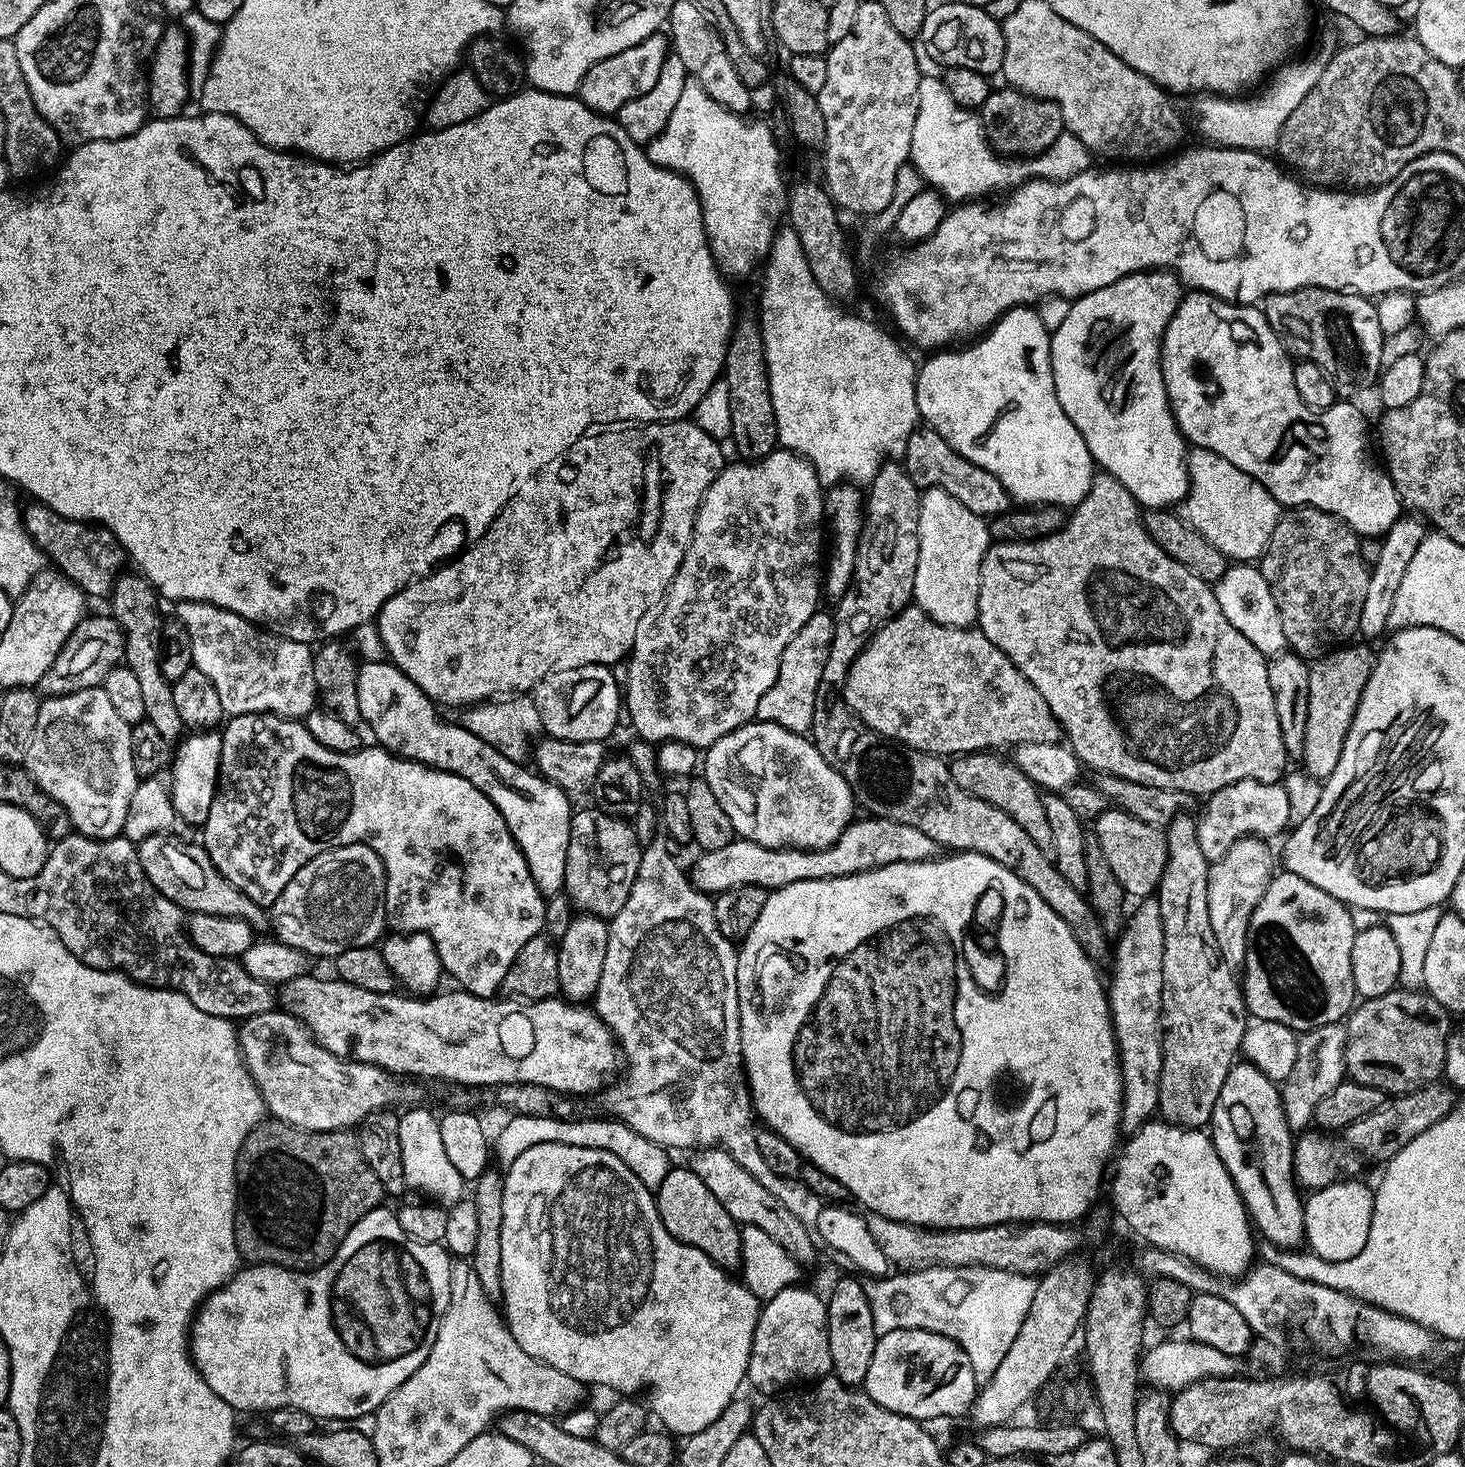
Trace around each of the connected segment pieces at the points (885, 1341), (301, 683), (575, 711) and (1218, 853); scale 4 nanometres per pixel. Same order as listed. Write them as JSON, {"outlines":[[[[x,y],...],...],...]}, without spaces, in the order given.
{"outlines":[[[[921,1328],[894,1330],[877,1339],[874,1358],[870,1358],[870,1370],[866,1370],[862,1388],[871,1400],[878,1402],[878,1406],[921,1422],[936,1420],[939,1416],[971,1413],[972,1403],[978,1395],[978,1381],[974,1378],[970,1358],[966,1358],[964,1351],[949,1336]]],[[[181,600],[175,608],[175,619],[182,621],[190,634],[193,665],[214,682],[222,710],[229,717],[266,712],[303,718],[317,707],[314,652],[305,641],[277,636],[230,610],[206,602]]],[[[580,664],[576,668],[558,668],[550,671],[536,683],[534,691],[531,693],[532,701],[538,706],[538,718],[540,719],[540,727],[548,736],[556,736],[559,740],[599,740],[607,741],[607,736],[610,735],[616,728],[619,716],[622,716],[622,688],[621,685],[616,685],[616,680],[612,677],[613,669],[602,664]]],[[[1257,780],[1234,782],[1212,793],[1203,804],[1204,813],[1199,814],[1196,829],[1198,842],[1202,845],[1202,854],[1206,854],[1209,862],[1222,859],[1226,850],[1230,850],[1234,842],[1243,840],[1245,836],[1269,838],[1268,836],[1278,835],[1280,831],[1283,833],[1289,827],[1288,820],[1291,821],[1294,816],[1290,810],[1290,798],[1287,797],[1283,783],[1280,782],[1274,784],[1263,784]]]]}

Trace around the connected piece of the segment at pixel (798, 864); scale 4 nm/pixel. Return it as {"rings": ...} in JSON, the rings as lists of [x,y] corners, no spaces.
{"rings":[[[885,816],[853,819],[834,843],[825,848],[767,848],[753,840],[733,838],[722,850],[701,851],[690,868],[690,879],[699,892],[715,894],[734,886],[762,886],[775,890],[794,882],[842,878],[859,872],[869,872],[898,862],[935,860],[938,845],[934,838],[922,834],[909,824],[888,820]]]}

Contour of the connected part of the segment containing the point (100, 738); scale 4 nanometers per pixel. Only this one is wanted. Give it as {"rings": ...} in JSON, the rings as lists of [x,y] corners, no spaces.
{"rings":[[[103,686],[65,696],[50,696],[40,705],[34,742],[30,742],[23,767],[27,768],[34,782],[54,798],[54,802],[62,802],[66,814],[70,814],[73,829],[81,836],[109,840],[124,831],[126,810],[130,810],[130,798],[134,798],[138,783],[134,757],[130,754],[131,733],[131,727],[114,710]]]}

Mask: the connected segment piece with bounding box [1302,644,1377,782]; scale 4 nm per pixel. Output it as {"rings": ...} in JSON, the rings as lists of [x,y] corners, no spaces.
{"rings":[[[1364,644],[1358,645],[1357,648],[1352,647],[1341,646],[1329,652],[1327,656],[1321,656],[1309,670],[1309,709],[1302,768],[1309,776],[1321,782],[1327,780],[1330,774],[1334,774],[1334,766],[1338,766],[1346,734],[1362,698],[1364,682],[1370,678],[1372,668],[1376,664],[1375,651],[1371,652]]]}

